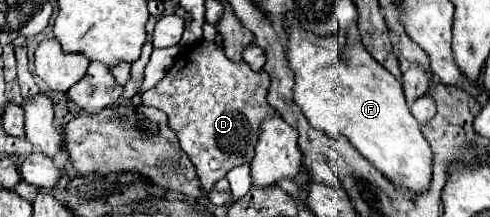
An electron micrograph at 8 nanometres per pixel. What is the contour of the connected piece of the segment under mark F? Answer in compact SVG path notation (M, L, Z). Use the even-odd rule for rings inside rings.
M289 20L287 26L287 62L295 74L293 86L293 100L309 120L313 128L323 130L330 138L338 134L347 136L349 142L377 168L385 174L385 178L397 186L405 186L415 194L423 194L431 182L431 162L433 152L429 142L421 134L419 122L411 114L409 106L405 104L401 82L387 72L369 52L363 48L361 40L347 40L345 46L337 44L335 32L329 36L317 36L299 24Z

